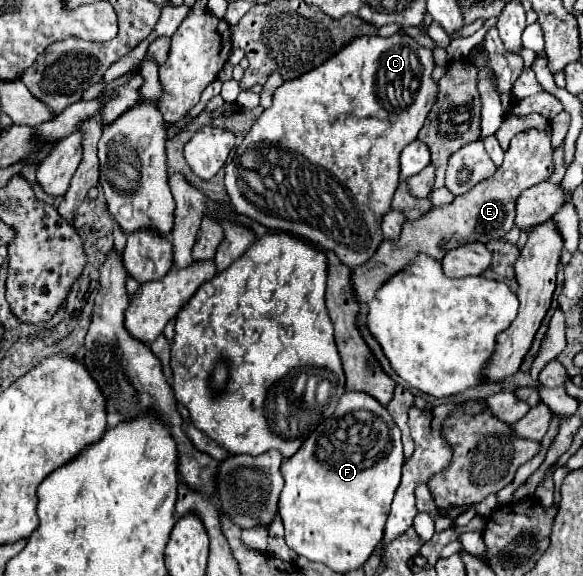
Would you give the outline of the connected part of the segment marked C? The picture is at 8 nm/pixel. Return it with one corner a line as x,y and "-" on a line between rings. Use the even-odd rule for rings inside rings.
396,32
394,36
390,38
380,38
380,36
374,36
374,38
358,38
358,40
352,40
348,44
348,48
342,48
342,52
338,52
338,56
334,60
328,60
328,64
322,64
322,68
314,68
314,72
308,72
306,76
300,76
298,80
290,80
290,82
284,82
280,88
276,88
274,92
274,102
268,110
262,112
262,116
256,120
256,124
250,128
250,136
248,138
248,148
254,150
256,154
260,154
264,158
264,162
240,162
238,158
226,166
226,178
224,178
224,184
226,184
226,190
228,190
228,196
230,196
230,202
234,206
234,210
242,216
250,216
252,220
258,220
258,224
266,226
266,228
274,228
274,230
282,230
282,232
290,232
290,234
296,234
296,236
302,236
302,238
308,238
312,240
314,244
318,244
320,248
324,250
332,250
336,252
336,256
340,258
340,262
344,262
346,266
358,266
358,264
364,264
378,248
378,242
382,242
382,230
380,230
380,222
382,222
382,216
384,212
390,210
390,202
392,202
392,196
398,188
398,174
400,174
400,152
406,144
410,144
412,140
416,140
434,100
436,100
436,94
438,94
438,86
436,82
430,78
434,70
434,60
432,60
432,50
428,48
422,48
418,42
410,40
410,36
402,34
402,32
-
258,164
268,164
268,172
262,176
258,172
-
242,172
256,172
260,176
260,186
250,186
246,182
246,178
242,176

